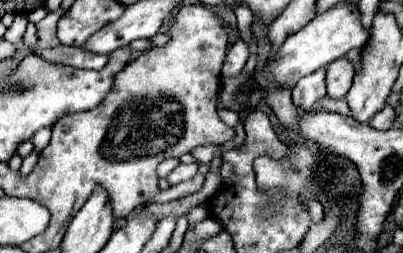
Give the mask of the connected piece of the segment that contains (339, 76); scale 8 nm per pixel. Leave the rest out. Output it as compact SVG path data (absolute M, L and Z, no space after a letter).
M342 57L342 59L336 59L334 63L330 63L326 69L328 97L342 99L352 85L352 77L354 77L354 65L350 59Z

